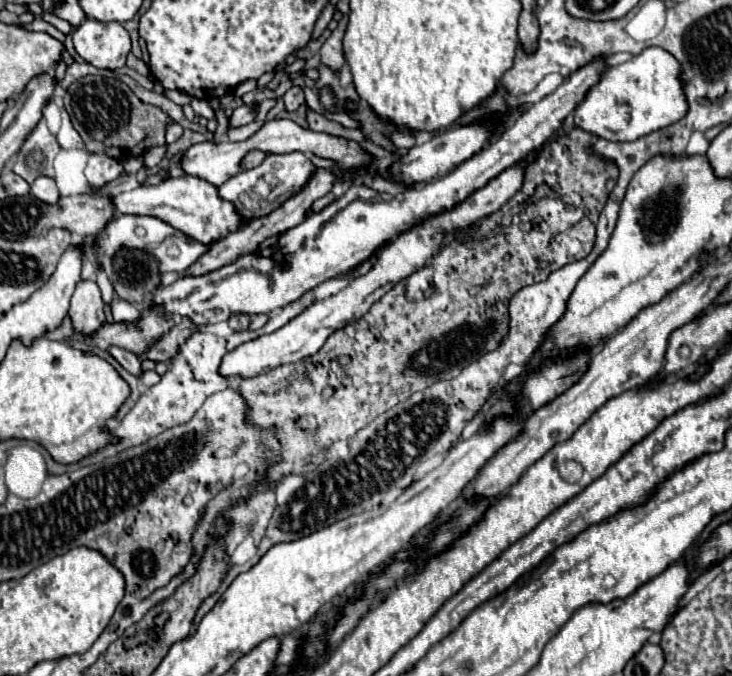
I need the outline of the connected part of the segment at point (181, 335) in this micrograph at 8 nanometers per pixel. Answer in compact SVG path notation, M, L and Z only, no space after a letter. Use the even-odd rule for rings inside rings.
M184 317L184 319L180 319L180 323L178 323L176 327L172 327L166 335L162 335L158 341L154 341L146 353L138 355L138 359L140 359L140 361L150 359L150 361L164 361L164 363L168 363L170 357L176 355L178 345L180 345L190 333L194 333L194 331L196 331L196 325L194 325L190 319Z

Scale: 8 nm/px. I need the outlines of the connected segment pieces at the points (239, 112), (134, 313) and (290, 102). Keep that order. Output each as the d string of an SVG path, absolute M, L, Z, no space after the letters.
M240 105L238 109L234 109L228 127L242 127L242 125L252 123L256 111L258 111L258 107L252 107L252 105Z
M112 301L112 315L114 323L126 323L126 325L136 325L142 319L142 311L138 311L132 303L128 301Z
M292 87L282 99L284 99L286 111L296 111L304 103L304 93L302 93L300 87Z

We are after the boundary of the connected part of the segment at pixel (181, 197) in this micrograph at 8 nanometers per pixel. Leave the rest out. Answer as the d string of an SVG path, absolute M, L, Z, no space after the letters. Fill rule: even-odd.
M182 175L176 179L166 179L160 185L148 185L148 187L136 187L132 191L122 191L118 195L112 195L112 207L114 213L132 213L132 215L154 215L162 221L170 223L184 235L194 237L200 243L214 243L222 237L226 237L232 231L240 229L240 217L230 201L224 201L218 197L218 191L214 185L210 185L204 179Z

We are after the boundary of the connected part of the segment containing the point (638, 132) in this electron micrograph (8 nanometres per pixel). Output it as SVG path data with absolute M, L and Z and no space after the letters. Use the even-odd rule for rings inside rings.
M648 47L636 57L617 53L615 58L622 65L610 67L576 107L576 127L608 141L636 141L638 137L680 121L688 113L684 81L680 79L682 63L672 53L662 47Z

